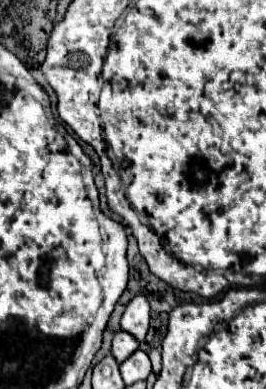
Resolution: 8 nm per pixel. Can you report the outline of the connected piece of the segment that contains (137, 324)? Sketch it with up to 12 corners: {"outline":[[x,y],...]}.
{"outline":[[138,292],[122,314],[122,330],[144,340],[150,304]]}

